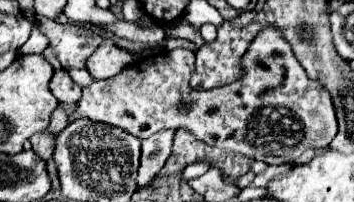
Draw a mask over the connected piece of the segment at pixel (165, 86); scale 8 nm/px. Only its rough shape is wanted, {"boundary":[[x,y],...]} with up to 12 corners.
{"boundary":[[265,28],[197,92],[175,48],[83,88],[75,118],[187,128],[287,164],[337,134],[329,92]]}

